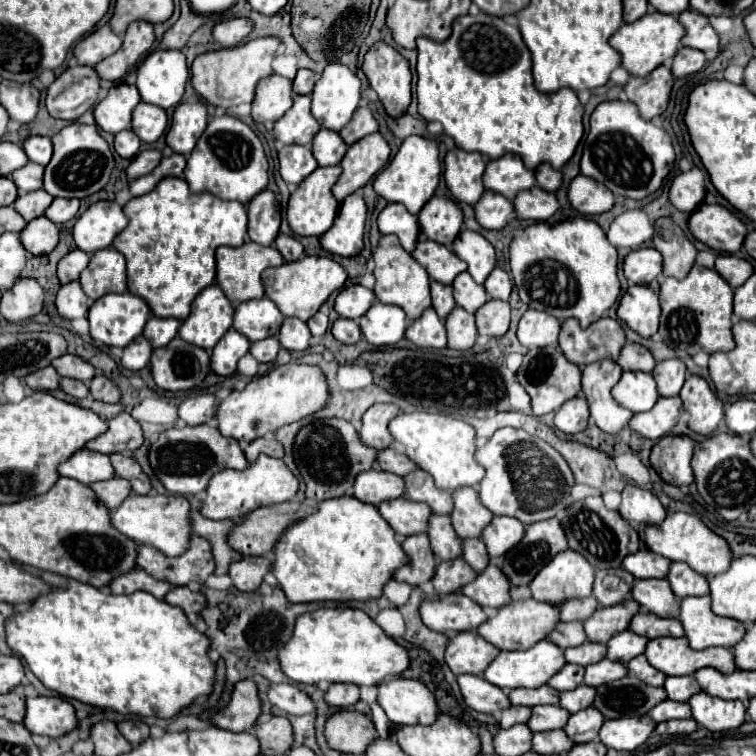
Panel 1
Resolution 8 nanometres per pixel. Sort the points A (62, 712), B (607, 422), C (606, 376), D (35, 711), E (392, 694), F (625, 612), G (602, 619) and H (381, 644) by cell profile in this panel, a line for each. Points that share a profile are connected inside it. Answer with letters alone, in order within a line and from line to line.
A D
B C
E
F G
H

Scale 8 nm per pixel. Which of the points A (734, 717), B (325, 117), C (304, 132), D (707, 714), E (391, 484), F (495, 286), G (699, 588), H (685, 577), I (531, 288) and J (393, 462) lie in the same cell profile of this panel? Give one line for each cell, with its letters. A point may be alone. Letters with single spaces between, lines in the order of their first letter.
A D
B
C
E
F
G H
I
J

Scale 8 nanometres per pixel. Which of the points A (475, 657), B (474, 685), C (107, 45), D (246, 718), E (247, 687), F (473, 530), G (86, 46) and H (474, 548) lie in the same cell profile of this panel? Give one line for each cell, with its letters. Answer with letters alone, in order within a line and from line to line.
A
B
C G
D E
F
H

